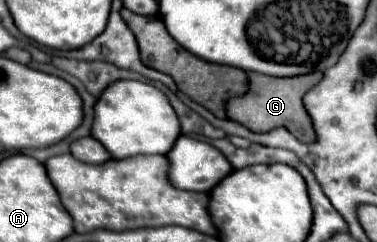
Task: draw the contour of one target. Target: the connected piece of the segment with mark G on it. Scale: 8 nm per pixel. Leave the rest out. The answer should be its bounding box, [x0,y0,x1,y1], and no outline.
[226,73,322,143]

